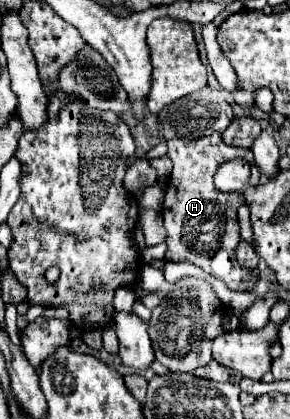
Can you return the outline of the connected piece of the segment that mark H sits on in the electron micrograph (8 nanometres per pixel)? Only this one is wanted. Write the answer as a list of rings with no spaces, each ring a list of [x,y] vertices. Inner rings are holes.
[[[213,133],[209,137],[201,137],[195,141],[187,139],[171,139],[167,141],[167,157],[173,161],[173,173],[167,181],[167,195],[163,201],[163,223],[167,229],[167,259],[173,263],[193,263],[207,273],[213,273],[221,281],[233,281],[237,291],[249,291],[259,281],[257,277],[243,279],[237,283],[233,277],[235,263],[235,247],[241,241],[239,223],[237,223],[237,209],[243,205],[243,195],[227,195],[219,191],[213,183],[215,171],[223,161],[229,159],[245,159],[253,167],[253,185],[259,183],[261,173],[259,167],[253,163],[253,153],[249,149],[237,149],[223,143],[221,133]]]

